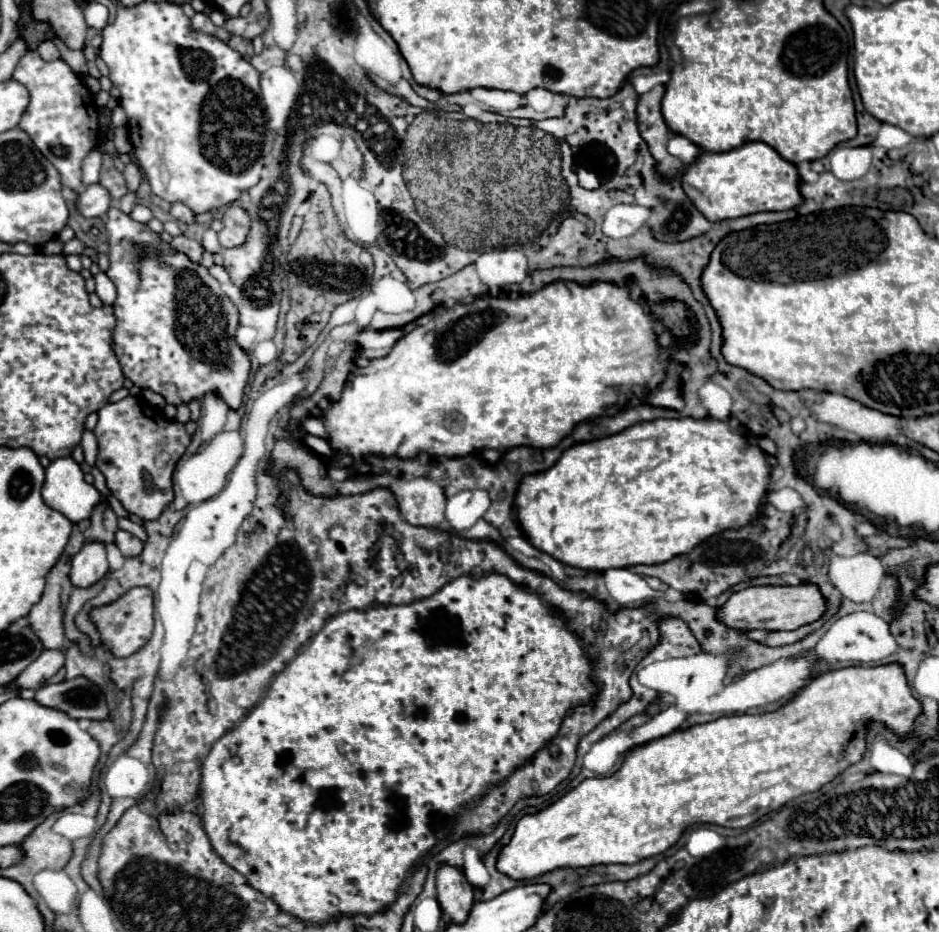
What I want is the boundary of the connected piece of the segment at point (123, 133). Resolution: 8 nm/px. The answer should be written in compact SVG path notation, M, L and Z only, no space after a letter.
M115 127L115 137L113 137L113 143L117 147L119 153L131 153L131 141L129 141L129 133L125 127Z

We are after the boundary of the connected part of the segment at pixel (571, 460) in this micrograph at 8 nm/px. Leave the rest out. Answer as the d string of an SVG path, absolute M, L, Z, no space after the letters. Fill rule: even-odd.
M655 419L655 421L643 421L637 425L631 425L623 429L621 433L587 441L581 445L569 447L559 461L553 465L553 469L547 469L545 473L537 473L537 477L525 477L521 481L521 489L517 489L517 521L521 525L521 531L531 541L533 547L539 551L555 557L557 561L587 569L587 571L605 571L611 567L629 567L629 565L657 565L665 563L681 553L689 553L697 543L709 539L715 533L721 533L725 529L739 529L753 521L761 509L761 503L767 495L767 483L769 483L769 471L767 471L767 457L761 451L759 445L755 445L755 439L745 433L741 425L735 425L731 421L715 421L715 419Z

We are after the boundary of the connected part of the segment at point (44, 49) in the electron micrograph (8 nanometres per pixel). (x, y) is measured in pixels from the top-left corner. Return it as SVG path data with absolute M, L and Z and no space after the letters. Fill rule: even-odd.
M43 41L39 47L37 47L39 55L45 59L45 61L53 61L53 59L59 59L59 49L55 47L53 41Z

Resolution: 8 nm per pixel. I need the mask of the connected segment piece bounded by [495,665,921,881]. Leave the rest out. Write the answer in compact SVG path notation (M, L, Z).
M899 665L843 667L827 671L803 685L795 697L777 711L761 715L725 715L633 747L613 775L583 779L549 807L523 815L515 825L511 841L501 847L495 867L499 873L523 881L555 869L637 863L665 853L681 833L695 823L749 827L763 815L783 807L787 801L817 791L821 785L833 781L843 769L857 763L865 753L865 723L869 719L883 721L903 737L913 733L913 721L919 713L921 705L911 695Z

